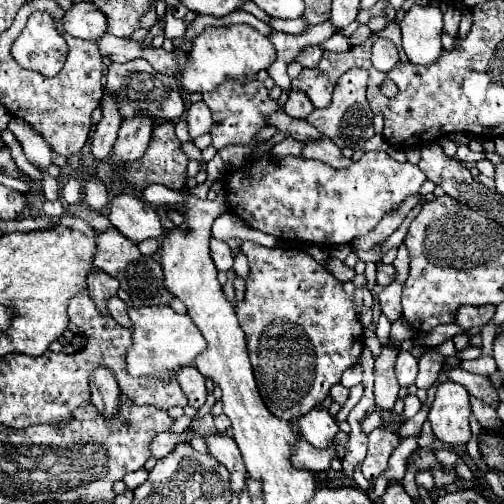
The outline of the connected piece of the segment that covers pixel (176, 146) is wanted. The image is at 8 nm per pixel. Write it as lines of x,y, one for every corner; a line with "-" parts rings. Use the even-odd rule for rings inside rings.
162,121
154,127
154,133
152,133
152,139
150,139
146,153
138,161
126,163
122,177
124,177
124,181
128,181
128,185
134,191
142,191
144,187
148,187
152,183
160,183
168,189
180,191
186,183
186,165
188,165
188,157
182,151
178,137
174,135
174,121

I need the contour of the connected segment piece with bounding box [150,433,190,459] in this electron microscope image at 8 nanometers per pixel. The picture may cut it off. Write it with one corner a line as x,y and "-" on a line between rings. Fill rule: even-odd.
162,433
160,437
156,437
156,441
152,441
152,455
156,459
166,457
178,443
190,443
190,437
186,433

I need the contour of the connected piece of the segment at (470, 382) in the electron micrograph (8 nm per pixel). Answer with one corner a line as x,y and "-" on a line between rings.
444,363
444,369
446,369
448,379
464,385
470,395
478,397
480,401
488,403
490,407
496,407
496,405
500,403
498,393
496,393
496,387
492,385
492,381
490,381
488,377
468,373
468,371
464,371
462,367
458,367
458,365
456,365
456,367
448,367
448,363

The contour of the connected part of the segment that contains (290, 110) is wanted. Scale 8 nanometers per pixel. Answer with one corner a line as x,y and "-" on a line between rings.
290,91
290,97
284,103
284,113
288,113
294,119
306,119
312,111
314,107
302,91

